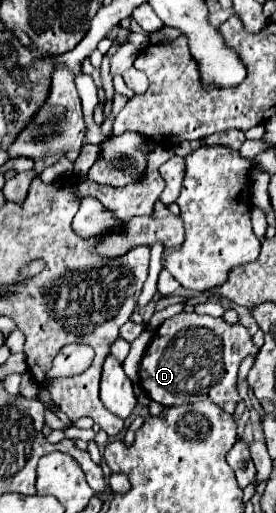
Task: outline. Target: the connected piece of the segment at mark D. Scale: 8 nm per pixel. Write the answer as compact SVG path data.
M183 311L157 327L139 363L139 383L153 401L167 407L209 399L227 413L233 413L241 399L237 393L237 369L247 355L257 353L259 347L253 345L245 325L231 325L223 317L215 319Z

